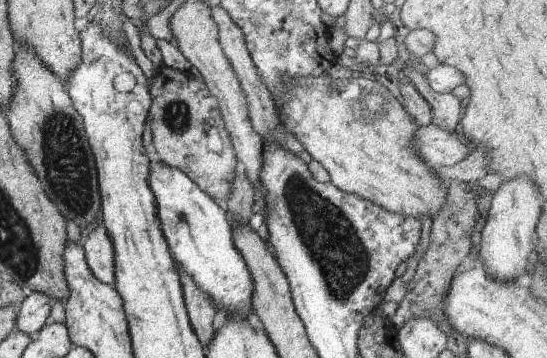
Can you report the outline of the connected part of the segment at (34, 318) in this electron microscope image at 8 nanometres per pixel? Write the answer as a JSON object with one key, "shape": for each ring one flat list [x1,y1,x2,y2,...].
{"shape":[[31,291,27,294,17,314,18,330,30,337,34,336,46,324,52,303,52,299,44,292]]}

